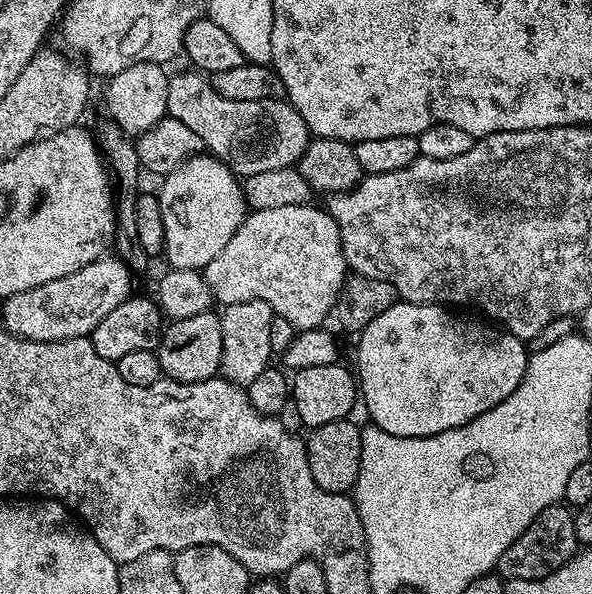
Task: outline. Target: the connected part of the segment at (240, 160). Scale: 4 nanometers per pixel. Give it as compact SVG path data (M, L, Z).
M198 71L191 73L174 74L169 83L169 99L167 100L167 116L179 119L201 139L204 150L210 156L219 161L224 161L231 168L232 173L240 178L249 175L257 175L261 171L277 171L278 169L290 169L298 162L300 155L305 151L309 140L305 119L299 117L299 112L290 107L279 109L267 117L264 102L238 101L237 99L225 99L217 95L210 80Z

